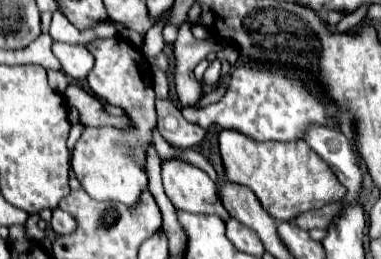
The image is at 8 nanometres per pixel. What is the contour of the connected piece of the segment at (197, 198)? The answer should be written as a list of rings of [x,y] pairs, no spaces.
[[[169,159],[163,161],[161,175],[165,193],[177,209],[185,209],[189,213],[219,215],[223,221],[229,219],[229,213],[215,195],[213,181],[199,167],[183,159]]]

